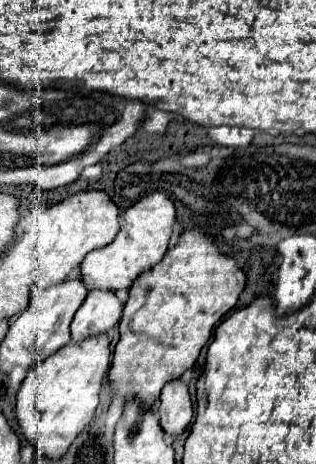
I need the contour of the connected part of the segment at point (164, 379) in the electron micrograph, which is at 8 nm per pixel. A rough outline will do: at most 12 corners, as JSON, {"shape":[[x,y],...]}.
{"shape":[[202,229],[130,289],[112,397],[182,435],[194,367],[246,277]]}

